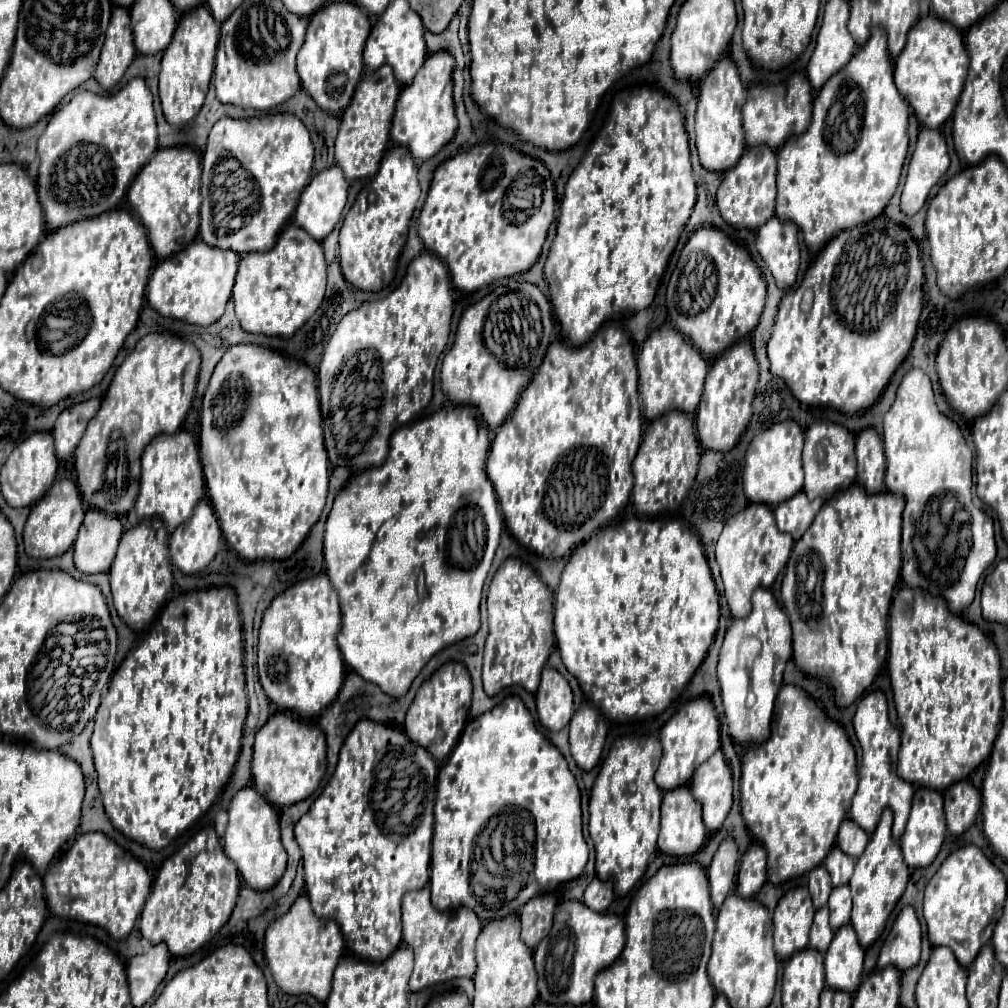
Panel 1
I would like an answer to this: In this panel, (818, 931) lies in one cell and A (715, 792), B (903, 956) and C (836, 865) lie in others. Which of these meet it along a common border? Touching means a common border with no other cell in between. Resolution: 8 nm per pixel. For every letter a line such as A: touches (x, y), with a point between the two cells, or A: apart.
A: apart
B: apart
C: apart

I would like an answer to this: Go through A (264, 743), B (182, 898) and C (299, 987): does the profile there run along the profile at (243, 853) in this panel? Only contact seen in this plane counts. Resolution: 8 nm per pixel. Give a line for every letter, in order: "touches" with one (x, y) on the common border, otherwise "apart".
A: touches (263, 796)
B: touches (230, 859)
C: apart

